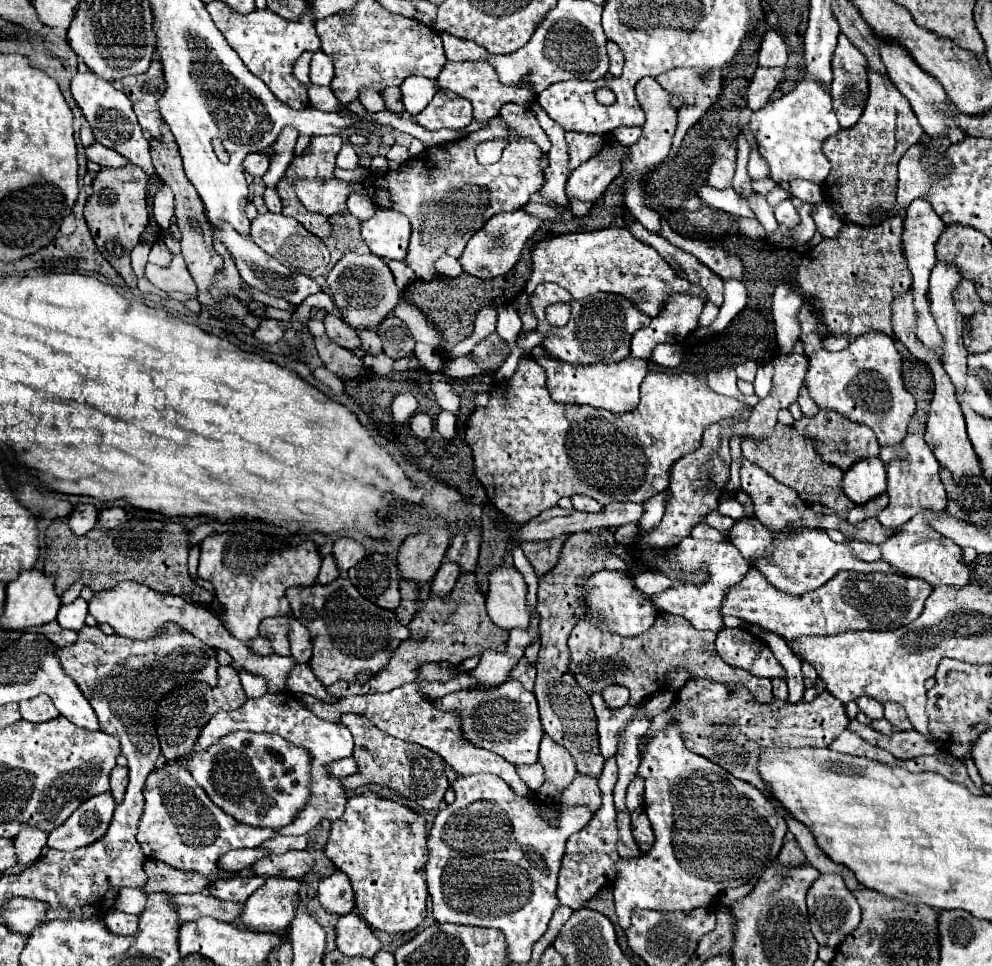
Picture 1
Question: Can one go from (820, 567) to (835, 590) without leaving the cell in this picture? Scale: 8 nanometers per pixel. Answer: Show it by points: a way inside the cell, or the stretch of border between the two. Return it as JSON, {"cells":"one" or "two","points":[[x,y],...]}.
{"cells":"two","points":[[805,594],[819,589],[825,582],[831,581],[831,578],[834,578],[841,570],[856,572]]}

